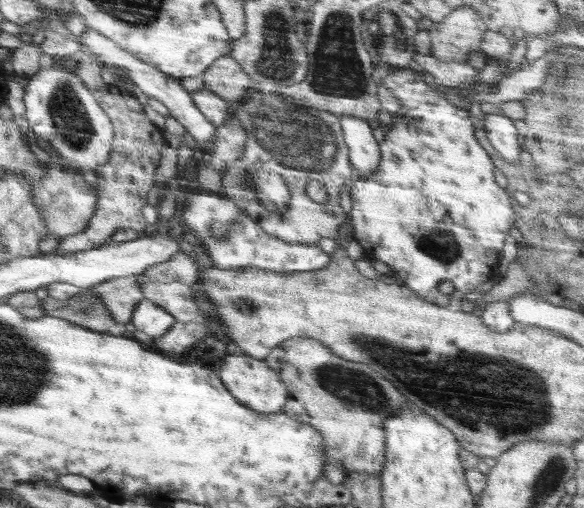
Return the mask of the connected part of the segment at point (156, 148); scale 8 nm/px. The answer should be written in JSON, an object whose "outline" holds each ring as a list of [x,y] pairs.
{"outline":[[[104,84],[102,89],[94,91],[94,99],[104,113],[109,115],[113,125],[113,148],[108,161],[104,165],[98,165],[96,169],[98,180],[94,189],[97,201],[92,218],[82,232],[62,239],[56,253],[78,253],[95,249],[103,245],[117,229],[142,231],[146,224],[142,208],[147,205],[148,192],[153,188],[152,178],[166,145],[163,130],[148,120],[141,102],[132,95],[131,90],[118,89],[116,84]]]}

